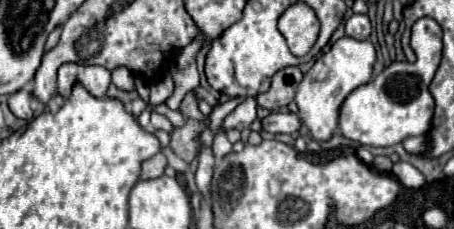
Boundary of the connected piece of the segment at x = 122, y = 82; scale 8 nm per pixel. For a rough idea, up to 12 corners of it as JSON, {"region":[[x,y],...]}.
{"region":[[126,67],[112,71],[118,89],[134,89],[134,77]]}

